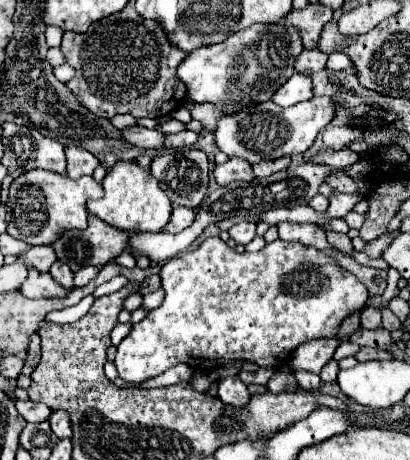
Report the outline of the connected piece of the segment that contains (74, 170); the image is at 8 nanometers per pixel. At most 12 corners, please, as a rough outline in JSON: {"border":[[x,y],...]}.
{"border":[[78,146],[66,148],[68,176],[92,174],[100,164]]}

